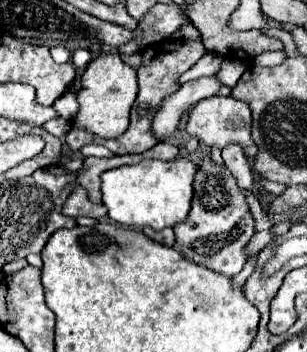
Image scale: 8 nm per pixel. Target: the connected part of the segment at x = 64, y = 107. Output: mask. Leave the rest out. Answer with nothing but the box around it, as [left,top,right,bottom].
[54,92,78,120]

